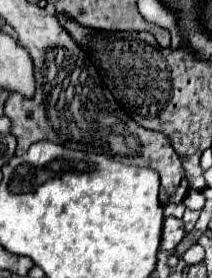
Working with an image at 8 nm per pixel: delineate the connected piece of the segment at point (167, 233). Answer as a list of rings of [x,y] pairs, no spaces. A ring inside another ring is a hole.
[[[166,217],[164,229],[162,229],[162,243],[160,243],[160,247],[166,249],[166,251],[174,251],[184,235],[186,235],[184,221],[176,219],[176,217]]]

